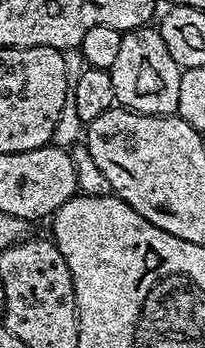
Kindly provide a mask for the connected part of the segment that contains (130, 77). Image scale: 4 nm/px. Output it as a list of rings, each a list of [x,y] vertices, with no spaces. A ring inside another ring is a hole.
[[[146,25],[124,32],[119,41],[119,54],[108,73],[114,85],[114,97],[128,111],[144,115],[176,115],[179,105],[179,81],[183,68],[172,59],[156,26]]]

